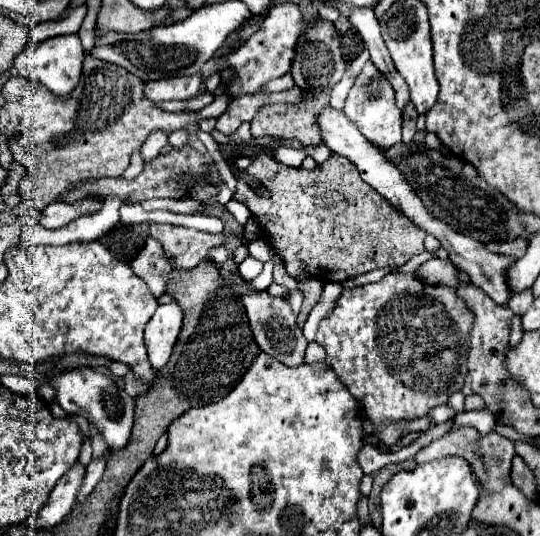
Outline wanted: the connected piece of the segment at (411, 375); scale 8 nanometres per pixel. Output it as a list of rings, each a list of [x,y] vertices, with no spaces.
[[[388,274],[388,276],[384,276],[382,280],[378,280],[374,284],[366,284],[366,286],[342,290],[342,294],[336,300],[336,308],[326,318],[320,320],[320,328],[318,328],[318,334],[316,334],[316,342],[326,350],[326,366],[338,376],[338,380],[350,390],[350,394],[360,400],[366,418],[378,428],[378,432],[376,432],[378,444],[390,448],[390,446],[394,446],[402,438],[402,430],[398,426],[388,426],[388,424],[398,422],[398,420],[410,422],[410,420],[416,420],[416,418],[424,418],[432,408],[446,404],[448,398],[454,392],[462,390],[464,380],[466,380],[466,374],[468,374],[466,360],[468,360],[468,346],[470,346],[472,322],[474,322],[474,314],[464,306],[464,300],[460,300],[456,296],[456,290],[454,288],[448,288],[448,286],[430,286],[430,284],[424,284],[424,282],[416,282],[416,274]]]

